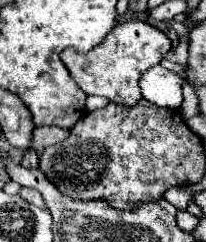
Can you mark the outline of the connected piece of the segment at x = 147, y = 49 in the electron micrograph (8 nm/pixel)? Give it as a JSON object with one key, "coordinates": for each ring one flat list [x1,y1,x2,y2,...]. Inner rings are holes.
{"coordinates":[[130,20,130,22,120,22,116,24,110,34,104,38,102,44,98,44,94,50,80,54,74,48,66,48,60,58,66,64,68,72,76,80,76,84,86,92,86,94,98,94,106,96,116,104,124,106,134,106,142,96,140,96,140,86,138,80,140,76,150,68,160,64,160,60,170,52,172,44,164,32,158,28,140,22,140,20]]}

